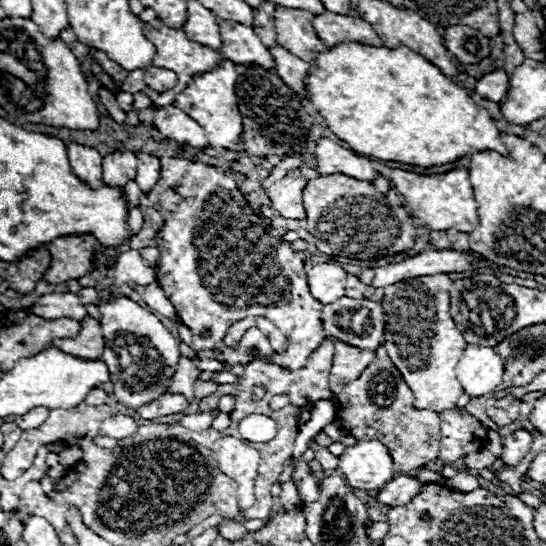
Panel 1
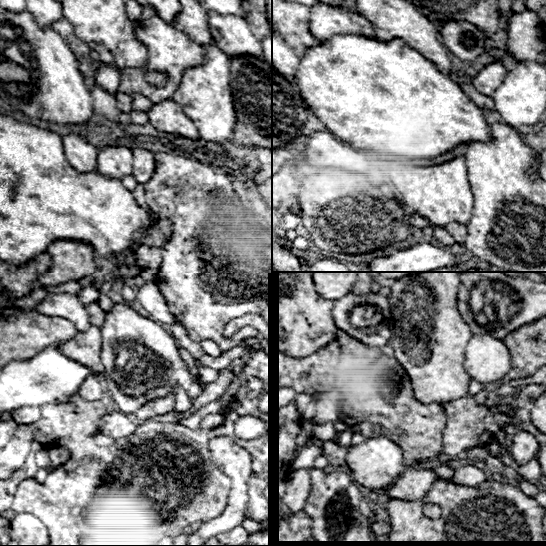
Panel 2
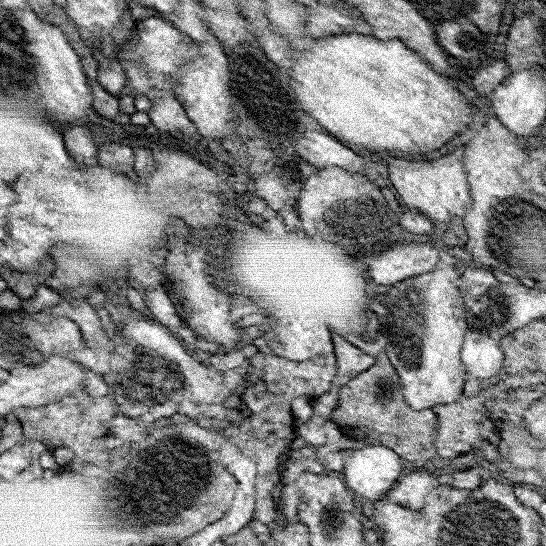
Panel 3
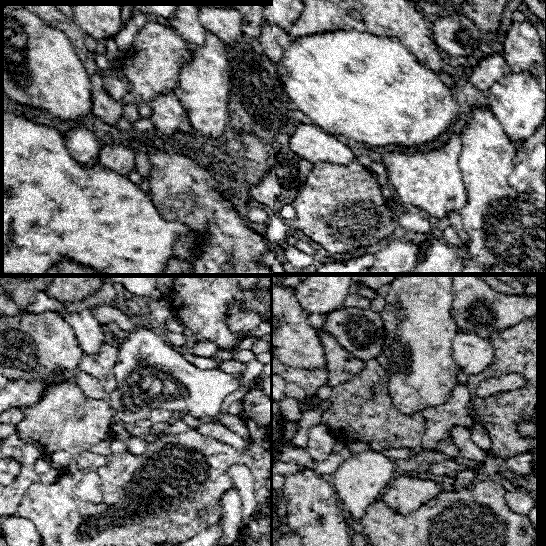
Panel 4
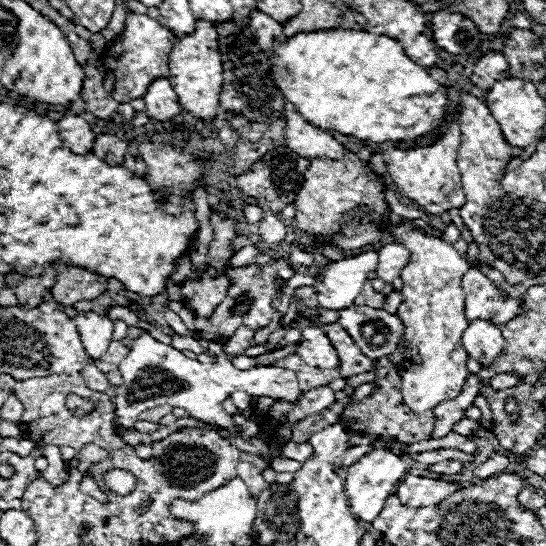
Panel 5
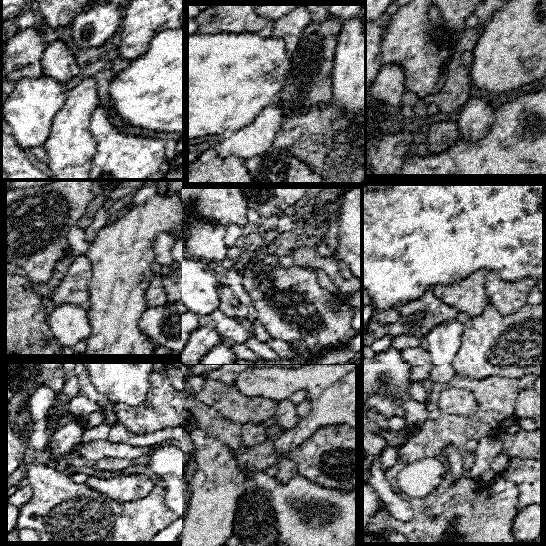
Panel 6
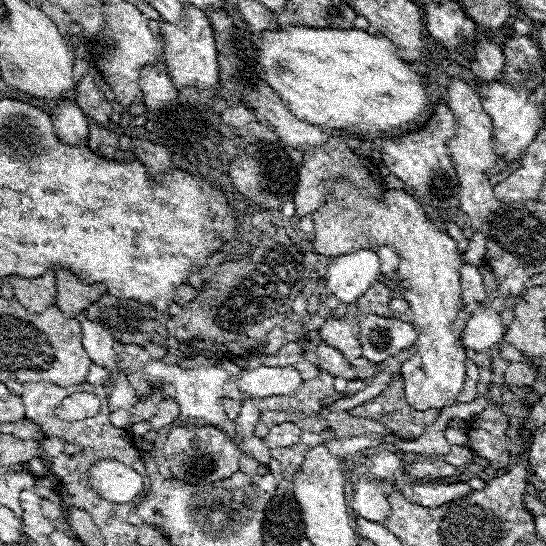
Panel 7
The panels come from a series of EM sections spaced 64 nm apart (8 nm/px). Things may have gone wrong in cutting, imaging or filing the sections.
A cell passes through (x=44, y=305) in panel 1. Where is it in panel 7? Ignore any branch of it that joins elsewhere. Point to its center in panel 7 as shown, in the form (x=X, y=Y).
(x=98, y=344)

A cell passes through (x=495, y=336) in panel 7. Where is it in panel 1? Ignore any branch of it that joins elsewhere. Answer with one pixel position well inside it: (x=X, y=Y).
(x=479, y=371)

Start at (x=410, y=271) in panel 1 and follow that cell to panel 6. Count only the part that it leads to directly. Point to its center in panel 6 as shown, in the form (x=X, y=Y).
(x=162, y=245)

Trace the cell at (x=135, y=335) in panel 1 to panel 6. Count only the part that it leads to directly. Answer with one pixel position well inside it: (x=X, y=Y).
(x=337, y=390)

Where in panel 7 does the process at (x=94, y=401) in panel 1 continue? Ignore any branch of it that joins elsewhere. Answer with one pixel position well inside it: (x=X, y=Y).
(x=98, y=375)

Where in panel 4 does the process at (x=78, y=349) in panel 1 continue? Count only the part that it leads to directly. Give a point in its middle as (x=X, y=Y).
(x=102, y=366)

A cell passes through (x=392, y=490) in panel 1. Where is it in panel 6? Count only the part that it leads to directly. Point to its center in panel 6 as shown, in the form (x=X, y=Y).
(x=127, y=489)

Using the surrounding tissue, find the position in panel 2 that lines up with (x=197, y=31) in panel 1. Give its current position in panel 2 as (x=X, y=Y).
(x=195, y=30)

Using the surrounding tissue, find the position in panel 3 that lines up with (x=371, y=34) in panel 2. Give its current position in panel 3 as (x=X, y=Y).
(x=372, y=37)

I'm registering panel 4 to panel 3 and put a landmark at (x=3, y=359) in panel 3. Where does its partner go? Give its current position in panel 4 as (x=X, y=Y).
(x=0, y=364)

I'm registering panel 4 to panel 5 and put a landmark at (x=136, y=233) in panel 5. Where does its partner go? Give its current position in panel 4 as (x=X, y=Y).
(x=140, y=239)

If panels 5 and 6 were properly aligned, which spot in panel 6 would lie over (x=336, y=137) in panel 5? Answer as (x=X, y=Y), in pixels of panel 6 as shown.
(x=215, y=142)

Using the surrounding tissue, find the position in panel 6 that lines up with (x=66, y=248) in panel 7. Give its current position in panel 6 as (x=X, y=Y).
(x=475, y=252)

